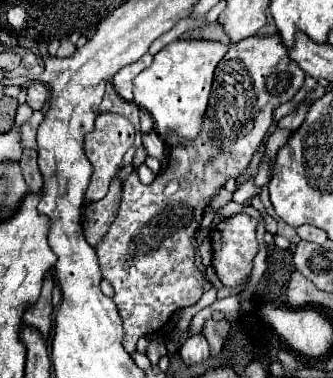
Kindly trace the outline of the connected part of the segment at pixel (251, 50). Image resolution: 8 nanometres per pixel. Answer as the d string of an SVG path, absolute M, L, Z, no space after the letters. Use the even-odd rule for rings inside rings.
M278 33L248 37L248 41L232 45L216 67L212 97L208 103L208 117L200 137L188 141L184 141L182 137L172 137L172 141L166 141L170 145L170 165L162 173L158 173L150 185L142 185L136 171L126 177L118 215L112 221L104 241L98 245L96 253L102 277L114 287L112 301L118 305L124 321L124 349L128 353L136 351L136 341L140 337L168 325L176 309L196 303L204 293L204 277L202 271L196 267L196 255L190 237L200 227L206 203L216 195L224 181L228 177L236 179L248 167L254 151L272 125L274 107L290 101L304 85L304 77L306 73L288 57L288 49L284 47ZM174 179L178 181L178 189L174 193L166 193L166 187Z

